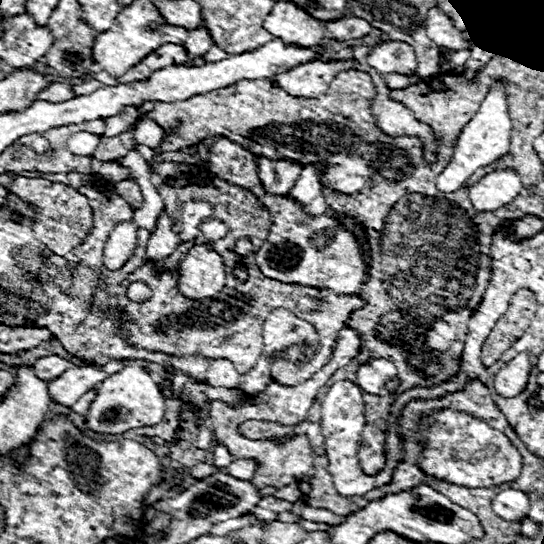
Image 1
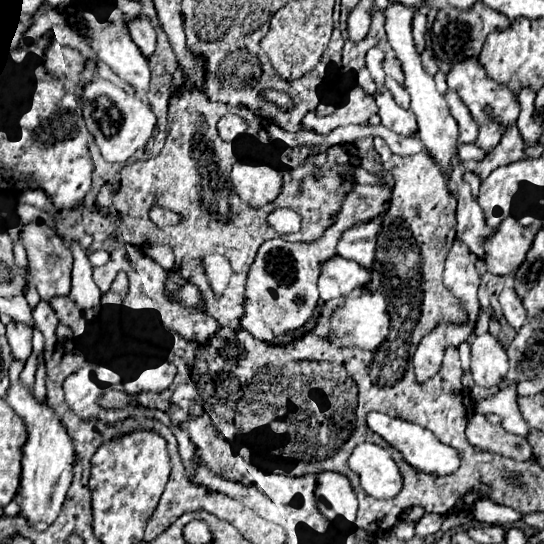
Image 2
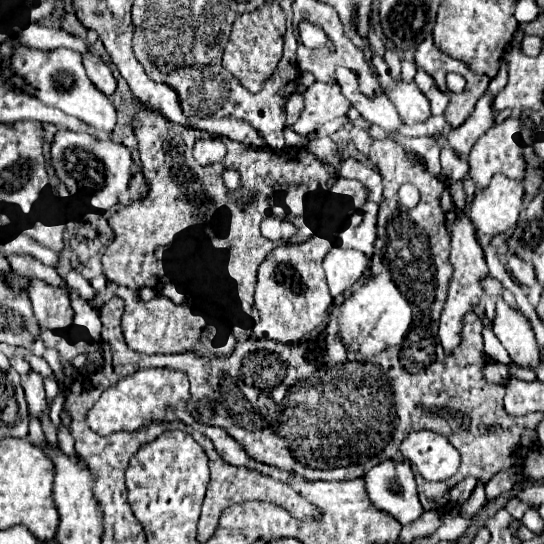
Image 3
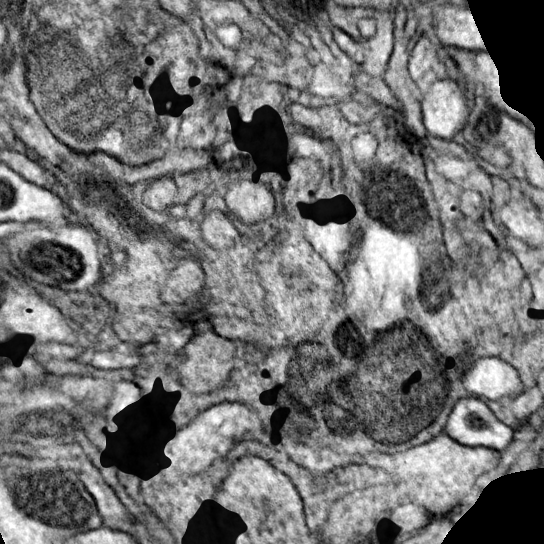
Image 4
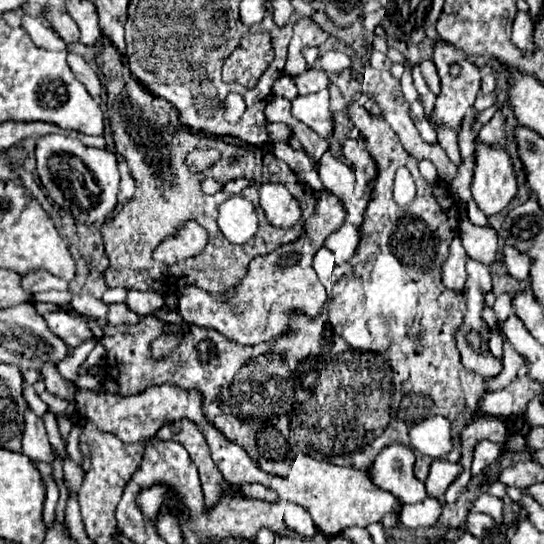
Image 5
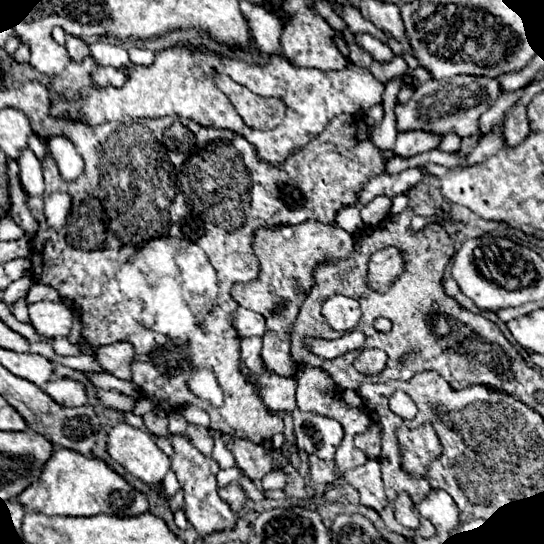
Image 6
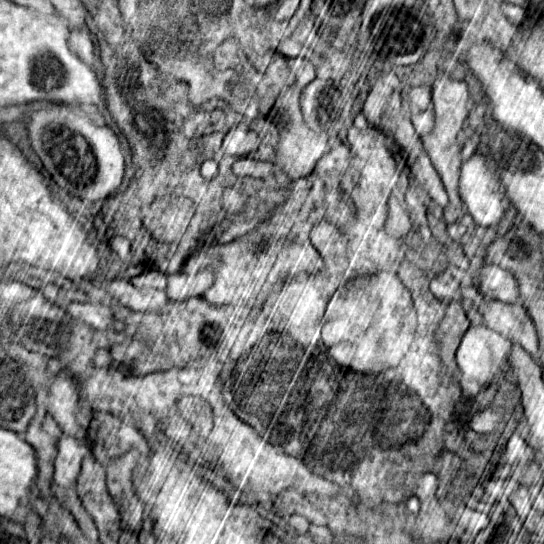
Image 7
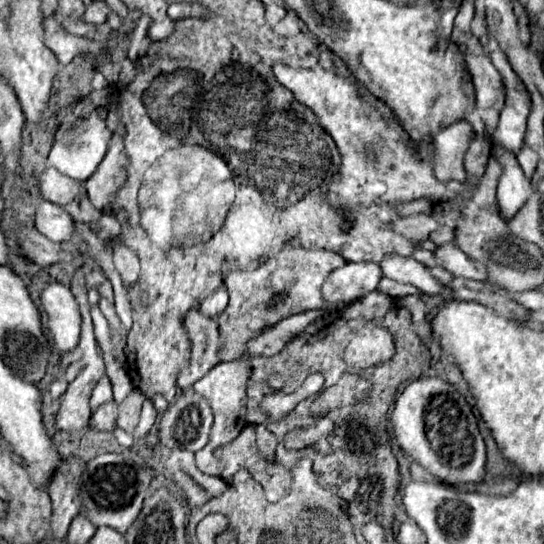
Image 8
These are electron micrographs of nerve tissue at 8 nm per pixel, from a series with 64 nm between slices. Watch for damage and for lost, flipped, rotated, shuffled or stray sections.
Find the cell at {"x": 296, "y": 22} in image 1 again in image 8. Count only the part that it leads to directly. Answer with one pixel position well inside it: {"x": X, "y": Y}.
{"x": 64, "y": 319}

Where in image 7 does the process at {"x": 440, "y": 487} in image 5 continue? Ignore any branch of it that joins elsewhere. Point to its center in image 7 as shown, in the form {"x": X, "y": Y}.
{"x": 428, "y": 488}

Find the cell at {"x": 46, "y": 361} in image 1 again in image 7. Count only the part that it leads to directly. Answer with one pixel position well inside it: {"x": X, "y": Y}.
{"x": 80, "y": 43}

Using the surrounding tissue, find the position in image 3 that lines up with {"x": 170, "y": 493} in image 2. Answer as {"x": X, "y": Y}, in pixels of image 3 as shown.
{"x": 212, "y": 497}

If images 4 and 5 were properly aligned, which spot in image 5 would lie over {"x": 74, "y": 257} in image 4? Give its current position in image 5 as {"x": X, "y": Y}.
{"x": 97, "y": 188}

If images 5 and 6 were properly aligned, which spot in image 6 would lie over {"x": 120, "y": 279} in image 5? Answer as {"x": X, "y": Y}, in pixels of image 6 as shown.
{"x": 407, "y": 211}

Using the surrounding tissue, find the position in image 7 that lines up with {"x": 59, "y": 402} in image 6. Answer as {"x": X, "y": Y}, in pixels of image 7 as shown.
{"x": 516, "y": 278}

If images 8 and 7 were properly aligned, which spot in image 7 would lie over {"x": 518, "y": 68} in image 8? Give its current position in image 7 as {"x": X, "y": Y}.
{"x": 66, "y": 516}

